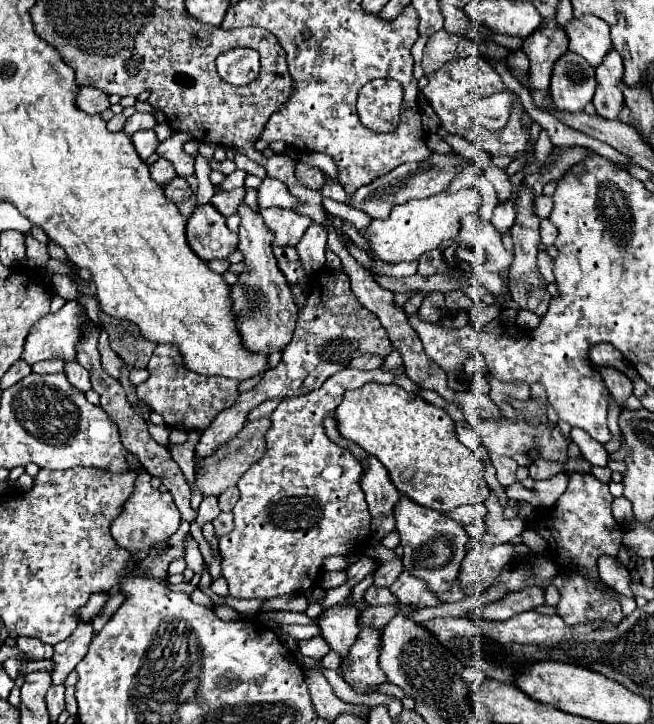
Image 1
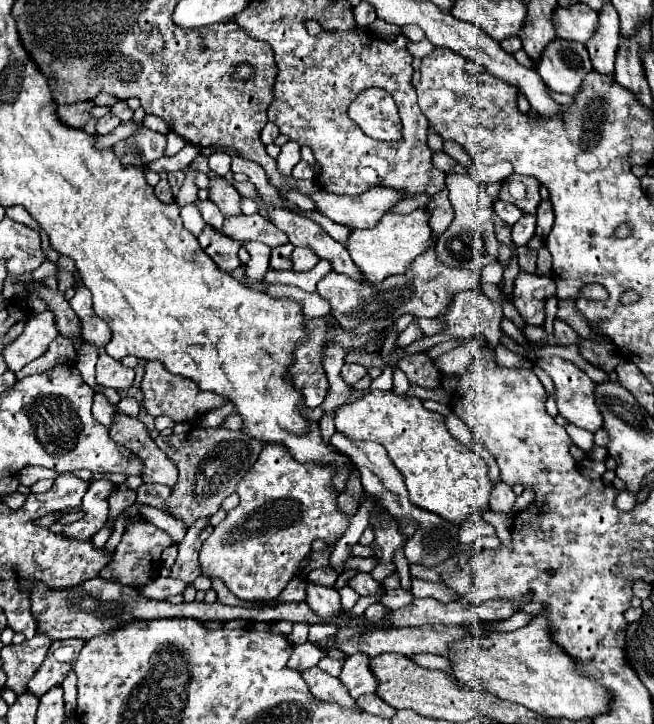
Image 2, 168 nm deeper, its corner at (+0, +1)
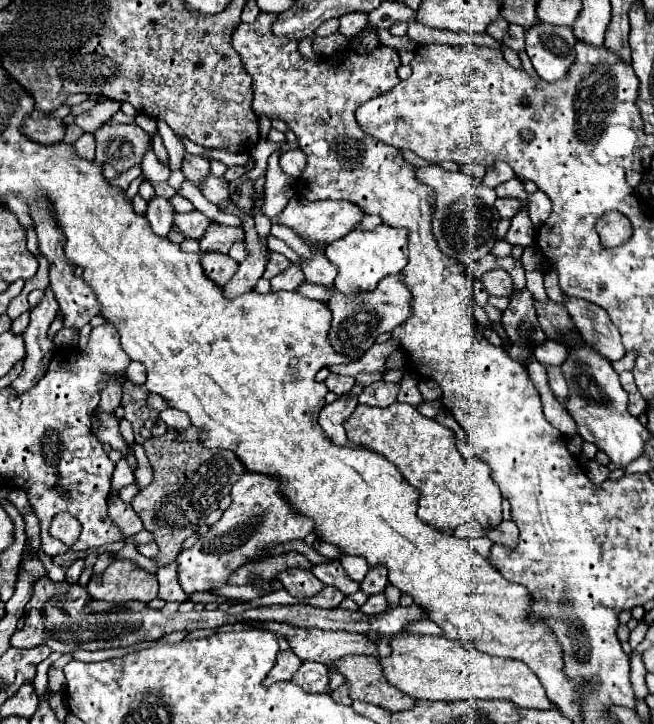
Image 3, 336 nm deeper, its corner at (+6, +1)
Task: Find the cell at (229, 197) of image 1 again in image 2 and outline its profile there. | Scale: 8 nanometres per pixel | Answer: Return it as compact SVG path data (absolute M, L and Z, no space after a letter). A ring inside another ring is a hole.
M204 199L204 201L198 201L196 203L198 207L200 207L200 213L202 213L202 217L204 217L204 221L208 223L208 225L212 225L214 229L222 229L222 225L224 225L224 215L222 215L222 211L218 209L218 205L214 205L210 199Z

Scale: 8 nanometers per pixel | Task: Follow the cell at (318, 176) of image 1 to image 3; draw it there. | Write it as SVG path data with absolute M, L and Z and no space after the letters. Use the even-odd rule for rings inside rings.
M290 149L280 155L280 167L286 175L298 179L306 167L306 155L300 149Z

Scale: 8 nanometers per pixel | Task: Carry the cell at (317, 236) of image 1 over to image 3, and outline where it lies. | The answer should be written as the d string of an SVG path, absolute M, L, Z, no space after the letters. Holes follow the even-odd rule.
M294 263L270 281L272 291L296 291L302 283L304 283L304 275L300 275L300 269Z

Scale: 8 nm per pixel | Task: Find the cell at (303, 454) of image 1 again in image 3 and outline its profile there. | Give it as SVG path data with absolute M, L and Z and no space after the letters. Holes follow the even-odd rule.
M244 473L242 479L230 491L232 505L224 511L222 519L214 523L206 535L198 539L190 549L184 549L178 557L178 583L186 595L196 591L212 591L226 585L232 571L246 561L258 559L260 553L292 539L304 539L312 533L312 521L296 515L288 503L278 495L276 479L268 475Z

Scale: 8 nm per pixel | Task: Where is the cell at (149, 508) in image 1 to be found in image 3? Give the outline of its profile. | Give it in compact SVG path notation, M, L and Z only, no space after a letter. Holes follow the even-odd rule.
M112 561L102 575L92 575L86 591L90 599L108 603L156 599L156 577L144 569L132 571L132 561Z

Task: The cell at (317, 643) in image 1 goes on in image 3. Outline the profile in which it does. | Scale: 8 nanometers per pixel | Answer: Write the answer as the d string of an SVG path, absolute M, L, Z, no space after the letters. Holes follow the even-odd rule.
M282 651L282 653L278 653L276 665L274 665L272 671L268 673L268 677L262 681L262 685L264 685L264 687L270 687L270 685L280 683L280 681L290 681L292 675L296 673L296 667L300 667L300 661L302 661L302 659L296 659L296 655L292 655L292 651Z

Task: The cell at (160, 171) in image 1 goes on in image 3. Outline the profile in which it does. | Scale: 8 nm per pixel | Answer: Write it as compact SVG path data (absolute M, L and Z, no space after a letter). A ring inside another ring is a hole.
M154 197L154 199L148 203L146 219L148 219L152 231L154 231L158 237L168 237L168 233L170 233L170 229L172 229L172 221L174 221L172 205L168 203L168 199L164 199L164 197Z

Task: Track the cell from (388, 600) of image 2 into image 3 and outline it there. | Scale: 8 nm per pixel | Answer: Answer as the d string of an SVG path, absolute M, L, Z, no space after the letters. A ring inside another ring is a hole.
M372 595L368 597L368 601L360 607L360 611L364 615L378 615L386 611L386 597L384 595Z

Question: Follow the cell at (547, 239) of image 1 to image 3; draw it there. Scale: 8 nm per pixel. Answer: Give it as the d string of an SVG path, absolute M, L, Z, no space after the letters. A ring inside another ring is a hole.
M536 191L532 195L528 195L528 201L526 201L526 209L528 209L528 215L530 215L530 221L540 227L550 211L552 211L552 201L548 199L548 195L544 195L542 191Z

